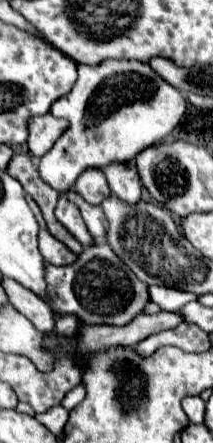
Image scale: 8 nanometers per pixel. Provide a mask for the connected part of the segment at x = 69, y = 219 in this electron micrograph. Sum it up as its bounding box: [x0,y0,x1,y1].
[55,195,93,245]

